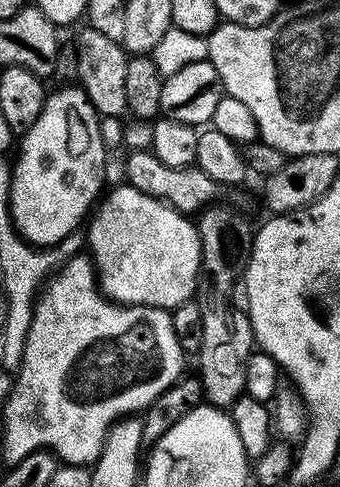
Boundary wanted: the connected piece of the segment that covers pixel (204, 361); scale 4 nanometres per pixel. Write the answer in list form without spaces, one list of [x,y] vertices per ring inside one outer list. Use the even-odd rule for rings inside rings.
[[[223,204],[209,205],[197,217],[201,239],[201,267],[194,300],[199,302],[201,311],[201,347],[197,354],[197,376],[203,384],[206,404],[227,411],[237,398],[244,396],[245,363],[247,356],[256,348],[256,343],[251,316],[247,314],[247,307],[241,296],[243,274],[247,272],[247,264],[251,258],[253,225],[247,222],[245,214],[238,213],[231,205]]]

